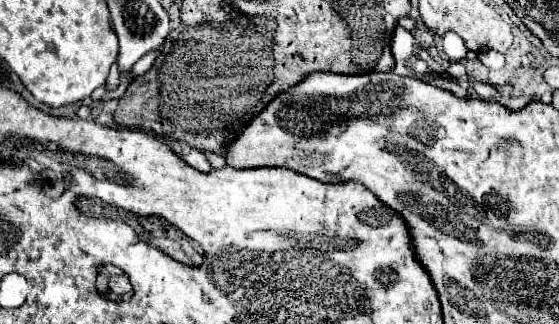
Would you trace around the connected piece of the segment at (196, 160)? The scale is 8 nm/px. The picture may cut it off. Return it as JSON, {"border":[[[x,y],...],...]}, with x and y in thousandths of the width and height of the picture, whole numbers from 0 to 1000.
{"border":[[[338,463],[335,475],[327,475],[324,481],[338,512],[345,512],[345,519],[352,519],[352,525],[363,525],[363,531],[370,531],[370,525],[377,525],[377,512],[374,512],[374,500],[370,500],[370,488],[363,481],[363,469],[356,469],[356,463]]]}

